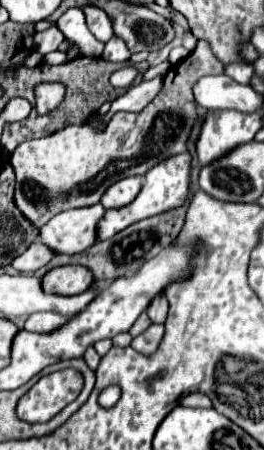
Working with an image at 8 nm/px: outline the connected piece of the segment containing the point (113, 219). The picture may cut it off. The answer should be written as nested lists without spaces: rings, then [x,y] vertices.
[[[181,153],[181,155],[175,155],[171,159],[165,159],[163,163],[155,165],[145,177],[143,177],[143,187],[137,195],[137,199],[125,207],[119,207],[119,209],[109,209],[101,221],[97,223],[97,239],[99,241],[105,241],[105,239],[111,239],[115,233],[123,231],[125,227],[141,221],[141,219],[147,219],[147,217],[153,217],[153,215],[159,215],[163,211],[169,211],[169,209],[175,209],[175,207],[181,207],[189,193],[191,193],[191,155],[189,153]]]

